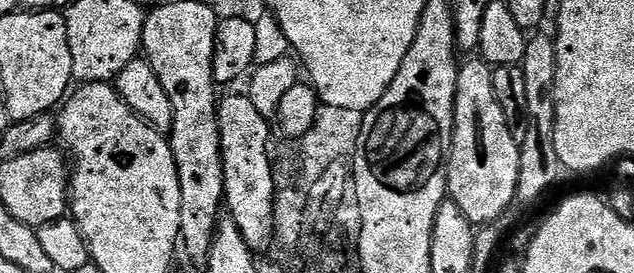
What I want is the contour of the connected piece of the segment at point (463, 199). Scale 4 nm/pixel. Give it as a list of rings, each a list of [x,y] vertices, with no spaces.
[[[480,57],[466,59],[457,72],[447,195],[473,224],[481,225],[495,222],[509,206],[514,206],[521,148],[507,125],[507,117],[503,117],[499,97],[495,97],[493,68]]]

